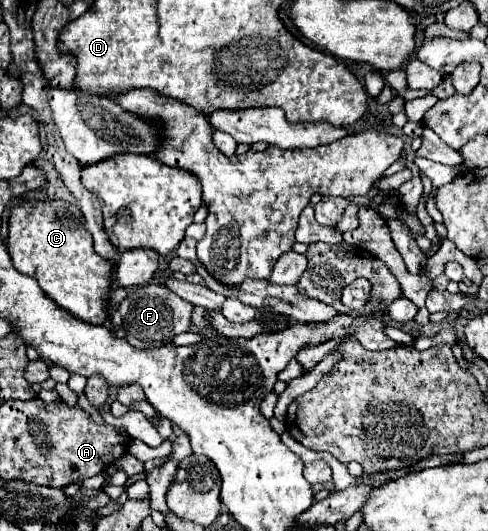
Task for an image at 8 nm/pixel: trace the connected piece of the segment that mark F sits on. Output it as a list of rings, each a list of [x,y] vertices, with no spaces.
[[[155,282],[127,290],[127,298],[119,304],[125,340],[137,348],[169,344],[177,334],[187,332],[191,328],[191,312],[193,312],[191,302],[173,294],[167,286]]]

